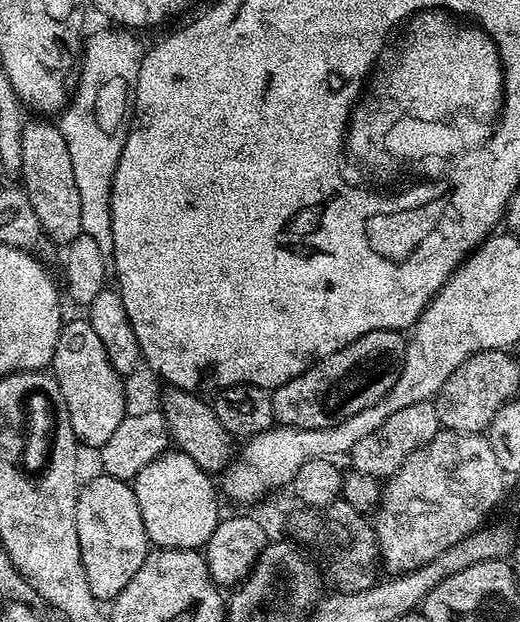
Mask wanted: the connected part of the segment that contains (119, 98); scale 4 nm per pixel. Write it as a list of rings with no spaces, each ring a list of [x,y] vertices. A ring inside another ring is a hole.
[[[107,26],[108,28],[100,28],[97,32],[89,31],[86,39],[82,44],[82,63],[78,68],[78,79],[74,84],[74,91],[71,93],[70,99],[66,107],[59,113],[58,127],[62,138],[66,138],[66,150],[70,150],[70,163],[74,166],[74,179],[78,181],[78,194],[82,197],[82,233],[94,238],[95,244],[99,245],[104,257],[111,257],[114,250],[114,226],[112,225],[112,183],[114,182],[114,174],[118,170],[118,158],[122,158],[122,146],[126,146],[126,138],[128,132],[132,129],[132,113],[134,111],[134,101],[136,99],[136,87],[138,86],[138,74],[140,67],[144,61],[146,51],[145,45],[140,45],[140,40],[135,31],[121,30],[116,26]]]

